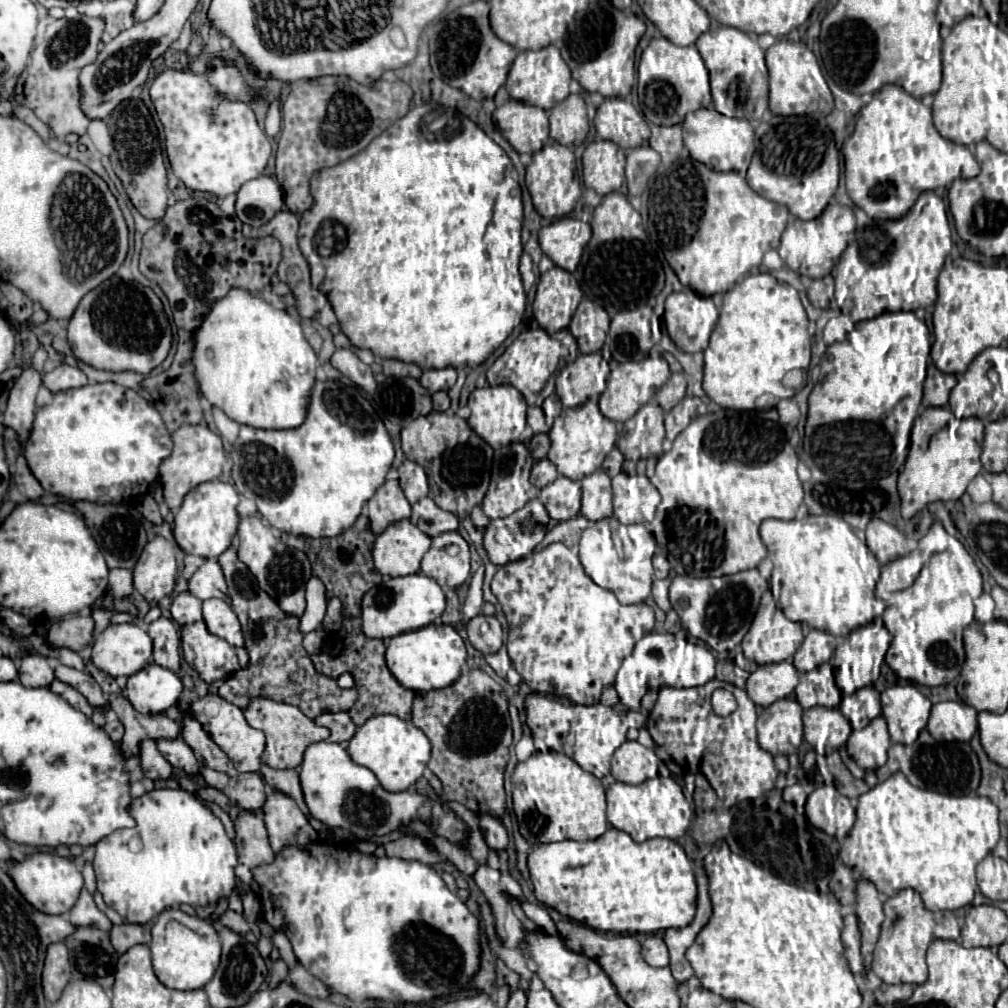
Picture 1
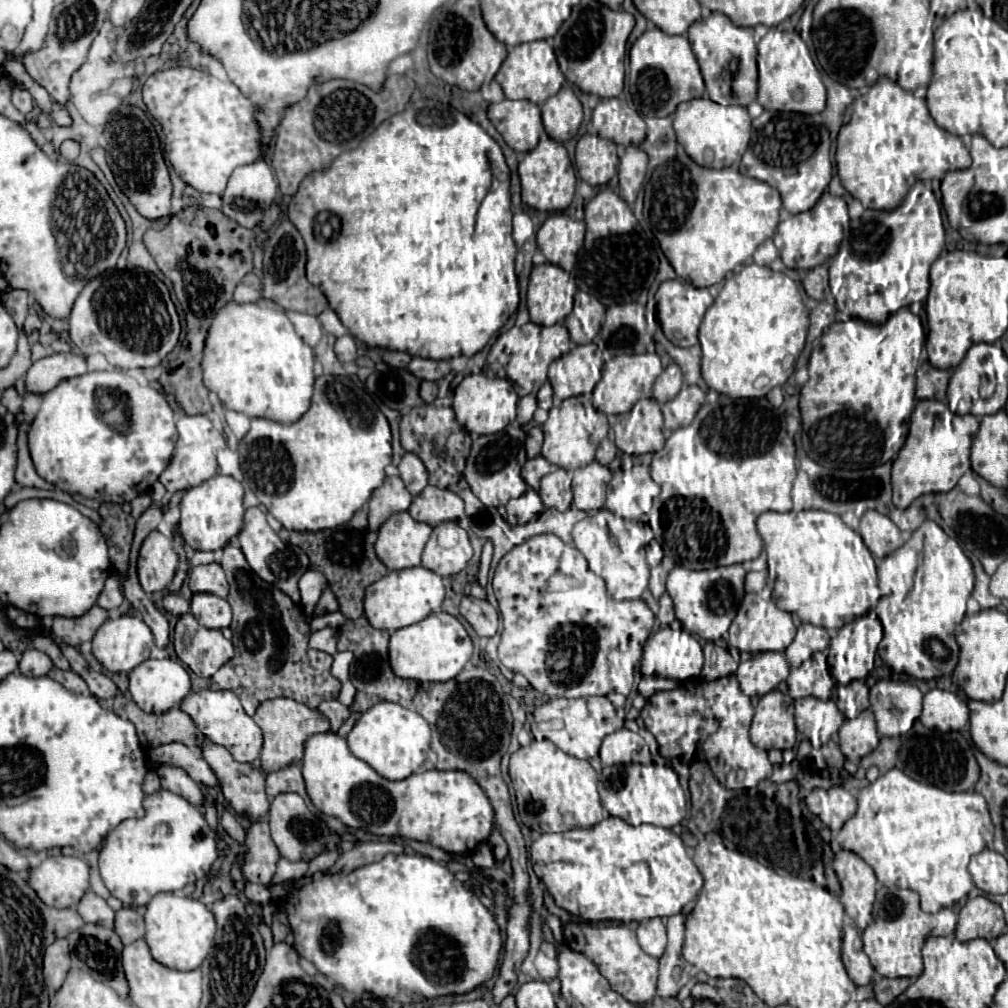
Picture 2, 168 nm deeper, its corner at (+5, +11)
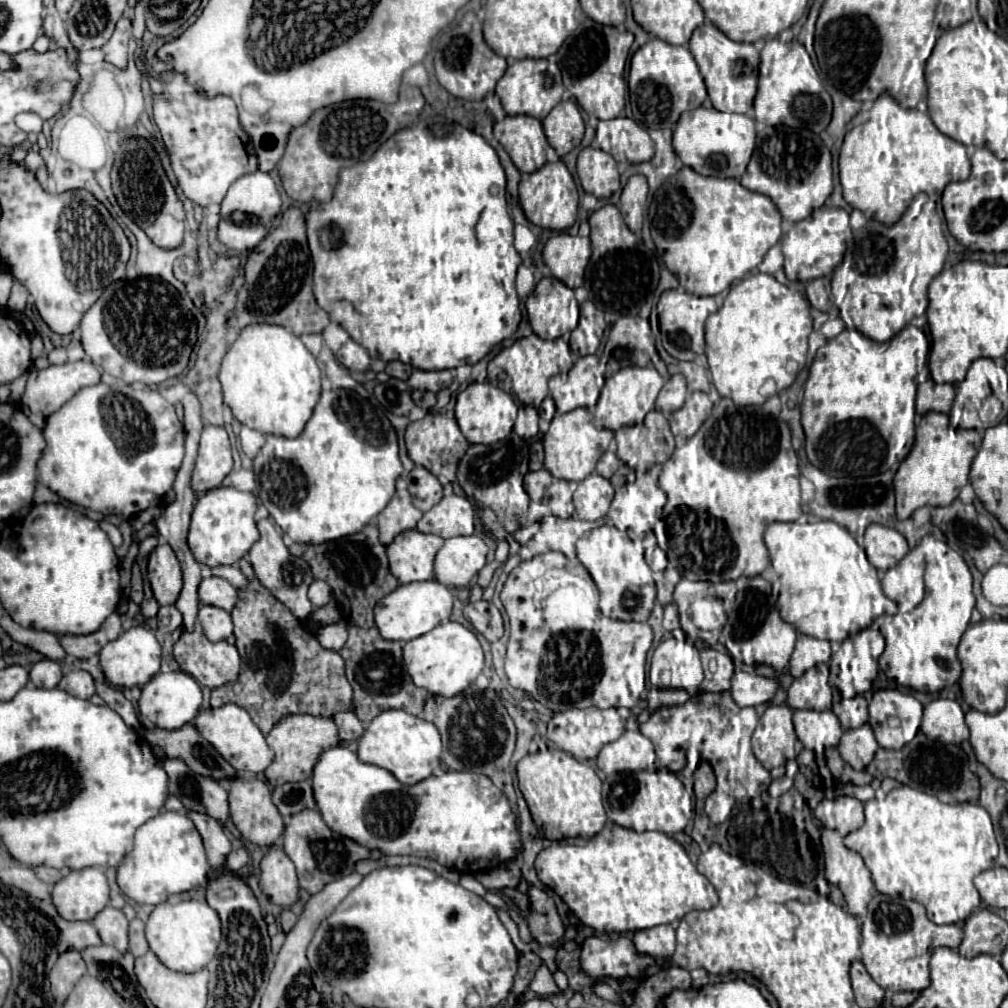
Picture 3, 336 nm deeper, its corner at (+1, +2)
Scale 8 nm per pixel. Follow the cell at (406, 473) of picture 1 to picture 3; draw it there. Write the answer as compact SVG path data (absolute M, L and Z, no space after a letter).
M415 466L411 470L411 474L409 474L409 492L411 492L413 504L421 512L431 510L443 498L441 482L429 470L425 470L423 466Z

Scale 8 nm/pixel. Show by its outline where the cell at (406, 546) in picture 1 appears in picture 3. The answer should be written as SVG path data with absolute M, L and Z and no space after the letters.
M419 530L401 532L393 544L387 546L391 574L399 584L433 580L433 560L443 542L441 536L423 534Z

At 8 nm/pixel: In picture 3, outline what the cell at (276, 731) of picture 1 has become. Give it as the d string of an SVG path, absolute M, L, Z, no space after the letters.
M295 714L283 718L267 736L269 748L275 752L273 764L265 770L265 778L271 786L281 786L287 782L301 782L311 778L313 766L317 764L321 752L339 746L341 738L337 734L337 726L331 718L317 718L307 714Z

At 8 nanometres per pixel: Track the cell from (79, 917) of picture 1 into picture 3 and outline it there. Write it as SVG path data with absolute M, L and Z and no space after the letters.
M111 906L103 908L95 916L93 926L97 928L97 932L105 944L109 944L121 952L127 952L127 948L129 948L127 946L127 942L129 942L127 940L127 926L129 926L129 922L121 910L115 910Z

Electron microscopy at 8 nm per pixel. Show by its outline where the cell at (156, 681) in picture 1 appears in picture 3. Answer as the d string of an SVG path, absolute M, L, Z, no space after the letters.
M159 672L155 678L151 678L143 688L141 688L141 700L139 700L139 710L141 714L151 720L157 728L163 730L177 730L183 724L193 722L201 708L203 696L199 684L187 674L187 672L169 672L163 674Z

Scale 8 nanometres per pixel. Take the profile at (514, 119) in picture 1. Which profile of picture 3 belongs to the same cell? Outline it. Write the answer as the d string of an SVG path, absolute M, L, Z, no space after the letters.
M507 116L493 126L495 138L511 156L519 172L531 174L545 164L547 138L543 126L533 116Z

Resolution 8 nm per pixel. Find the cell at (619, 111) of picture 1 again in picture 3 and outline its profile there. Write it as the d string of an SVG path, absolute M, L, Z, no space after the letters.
M631 118L601 120L597 126L599 148L611 154L617 162L647 162L655 154L655 144L647 130L639 128Z

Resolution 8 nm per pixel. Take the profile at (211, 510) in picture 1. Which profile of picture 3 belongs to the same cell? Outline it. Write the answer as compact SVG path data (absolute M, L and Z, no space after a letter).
M215 488L205 492L193 510L189 528L189 548L197 562L207 566L231 566L239 562L259 538L255 524L257 500L251 492L241 492L237 488Z

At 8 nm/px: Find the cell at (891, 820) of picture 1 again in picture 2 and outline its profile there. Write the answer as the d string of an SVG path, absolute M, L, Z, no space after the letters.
M889 769L859 791L857 803L857 813L843 825L835 841L841 849L853 851L869 863L879 883L917 891L921 909L929 913L967 897L973 889L967 871L969 859L993 843L993 823L981 793L943 791L923 785L899 769Z

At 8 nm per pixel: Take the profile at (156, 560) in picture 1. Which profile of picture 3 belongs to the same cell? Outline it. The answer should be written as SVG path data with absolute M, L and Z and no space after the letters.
M161 542L149 556L149 582L161 606L171 606L177 602L183 584L181 568L171 546L165 542Z

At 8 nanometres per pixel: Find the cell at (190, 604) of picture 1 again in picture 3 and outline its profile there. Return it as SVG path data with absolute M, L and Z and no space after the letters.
M161 606L157 618L159 618L159 630L161 632L173 632L183 622L183 616L175 606Z

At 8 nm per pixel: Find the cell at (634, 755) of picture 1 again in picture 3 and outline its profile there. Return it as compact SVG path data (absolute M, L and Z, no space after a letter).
M627 730L619 740L603 746L595 762L607 776L627 770L655 770L655 750L641 732Z

